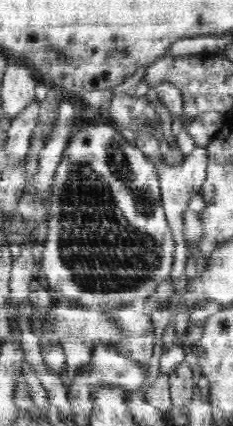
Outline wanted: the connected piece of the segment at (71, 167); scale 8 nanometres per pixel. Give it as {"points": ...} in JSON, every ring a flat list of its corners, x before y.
{"points":[[101,121,83,125,81,131,73,133,68,144,54,175,48,209,43,273,51,289,77,301,80,306,95,309,118,309,133,304,140,297,148,298,171,275,176,248,161,202,154,162,138,147,127,145,114,125]]}

